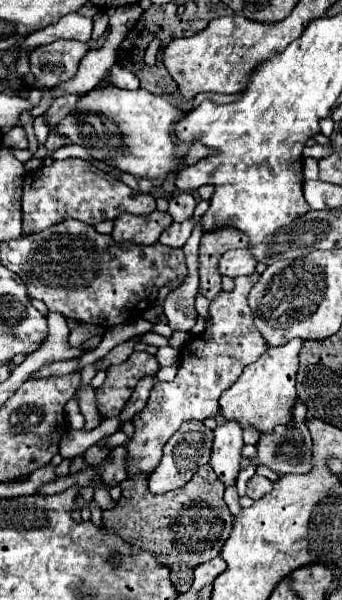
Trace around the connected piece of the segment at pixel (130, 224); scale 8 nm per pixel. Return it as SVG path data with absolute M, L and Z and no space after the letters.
M153 210L151 214L145 214L145 216L119 214L115 218L111 236L117 242L131 240L137 244L155 244L159 240L159 234L163 232L163 228L167 228L171 222L173 222L171 214L159 212L159 210Z

